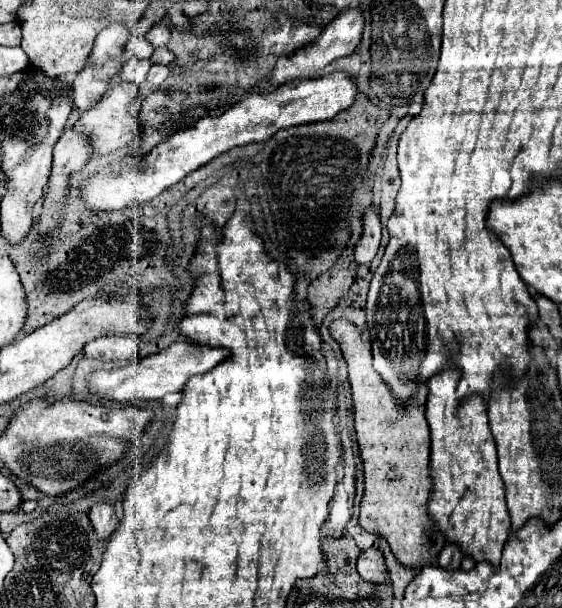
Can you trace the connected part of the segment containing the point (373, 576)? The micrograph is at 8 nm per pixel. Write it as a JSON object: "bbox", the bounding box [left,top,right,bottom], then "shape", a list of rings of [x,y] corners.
{"bbox":[357,547,389,583],"shape":[[[377,547],[361,551],[361,555],[357,559],[357,571],[359,571],[361,577],[365,577],[369,581],[375,581],[375,583],[389,581],[385,563],[383,563],[383,555],[381,555],[381,551]]]}

